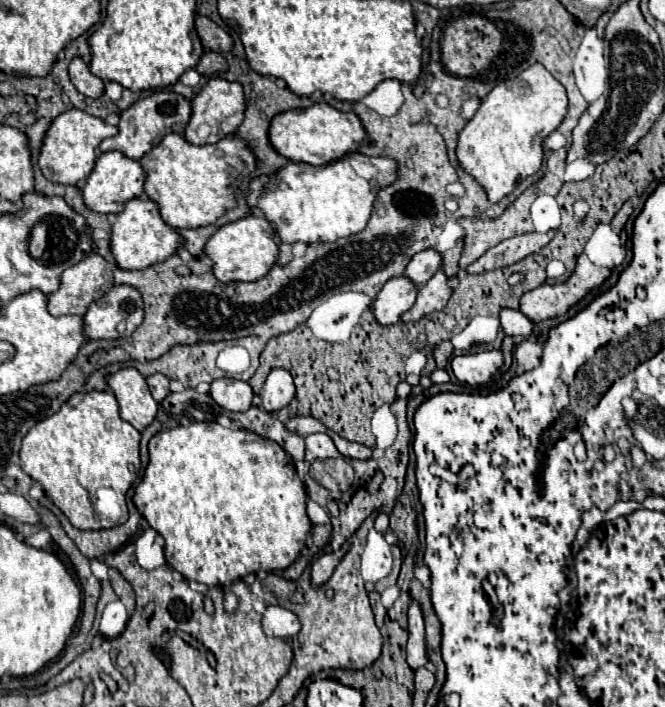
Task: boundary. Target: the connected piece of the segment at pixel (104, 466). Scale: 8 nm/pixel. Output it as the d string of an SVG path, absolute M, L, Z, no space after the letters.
M112 391L76 393L60 411L26 433L20 447L20 467L42 485L44 493L76 529L112 527L114 523L96 519L96 491L110 487L124 499L140 473L140 433L120 417Z

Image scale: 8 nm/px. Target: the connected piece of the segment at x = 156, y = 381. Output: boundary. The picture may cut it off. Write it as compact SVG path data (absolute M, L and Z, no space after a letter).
M160 373L146 377L146 383L148 383L148 387L150 387L152 397L154 397L158 403L162 403L162 399L170 393L170 391L168 391L168 379L166 379L164 375L160 375Z

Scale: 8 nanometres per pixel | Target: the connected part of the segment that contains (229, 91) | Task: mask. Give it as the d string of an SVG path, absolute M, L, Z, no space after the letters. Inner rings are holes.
M212 77L204 89L194 97L192 101L192 115L190 115L190 121L186 125L186 131L184 131L184 139L192 145L202 145L202 143L216 143L218 139L222 139L224 135L232 135L236 131L236 127L242 123L244 119L244 93L242 93L242 85L240 83L230 83L226 79L220 79L220 77ZM224 119L226 119L226 133L224 133ZM206 123L210 125L210 137L208 139L200 139L198 137L198 127Z

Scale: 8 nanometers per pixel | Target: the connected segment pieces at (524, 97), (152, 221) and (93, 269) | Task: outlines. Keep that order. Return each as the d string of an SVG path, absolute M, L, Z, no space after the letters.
M536 63L508 85L496 85L480 103L474 117L458 137L456 157L460 167L486 191L488 201L498 203L514 191L520 179L534 175L542 165L542 141L564 119L568 107L566 89L544 65Z
M140 197L124 203L124 209L116 213L110 233L110 251L120 269L146 269L154 263L160 263L174 255L180 243L182 237L162 221L156 203L150 199L142 201Z
M92 253L62 273L58 291L48 295L48 313L54 317L84 315L86 307L112 285L112 269L100 255Z

